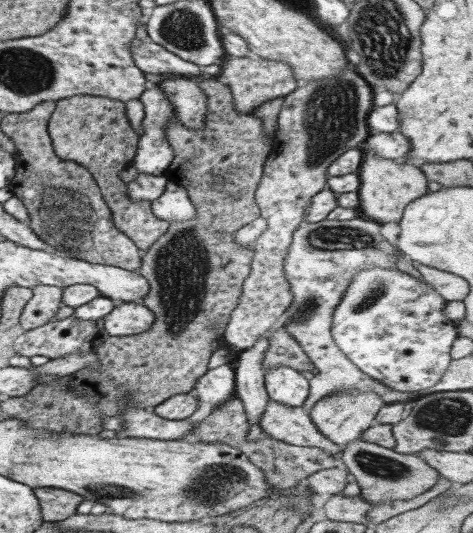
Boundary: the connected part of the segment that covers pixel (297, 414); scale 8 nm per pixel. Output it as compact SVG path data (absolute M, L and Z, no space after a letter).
M269 398L260 424L268 436L294 446L313 446L328 454L338 454L343 449L318 430L303 406L286 406Z

